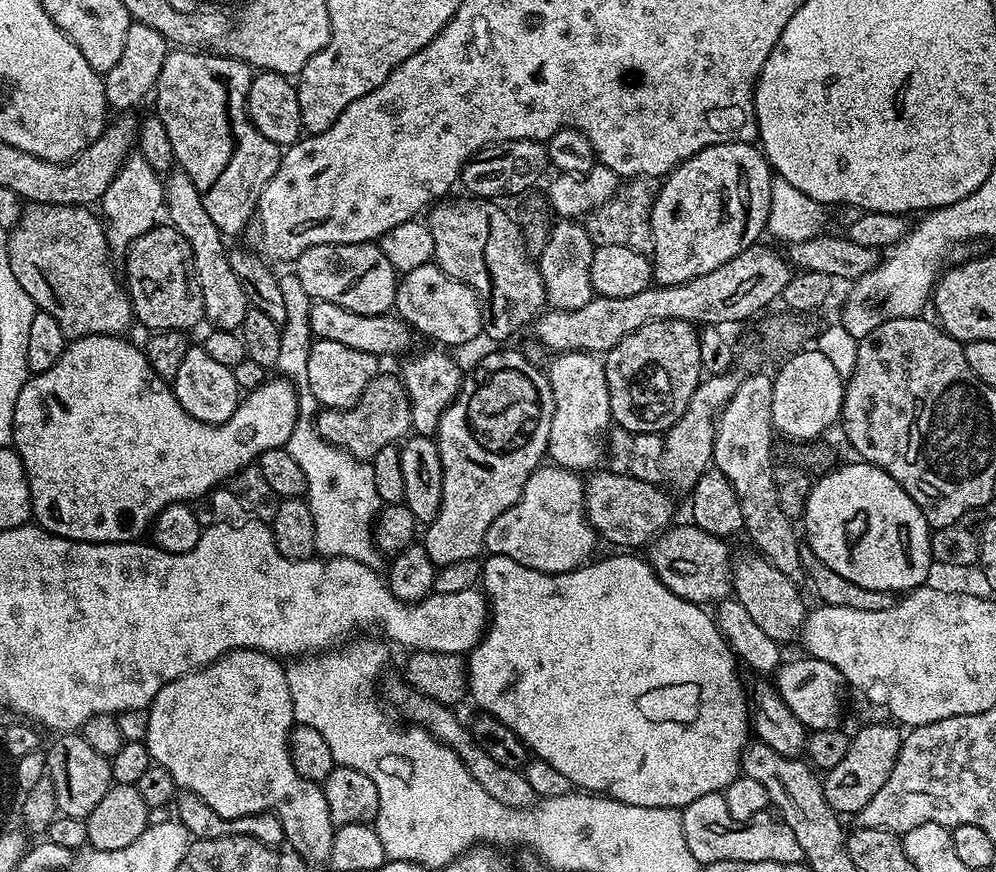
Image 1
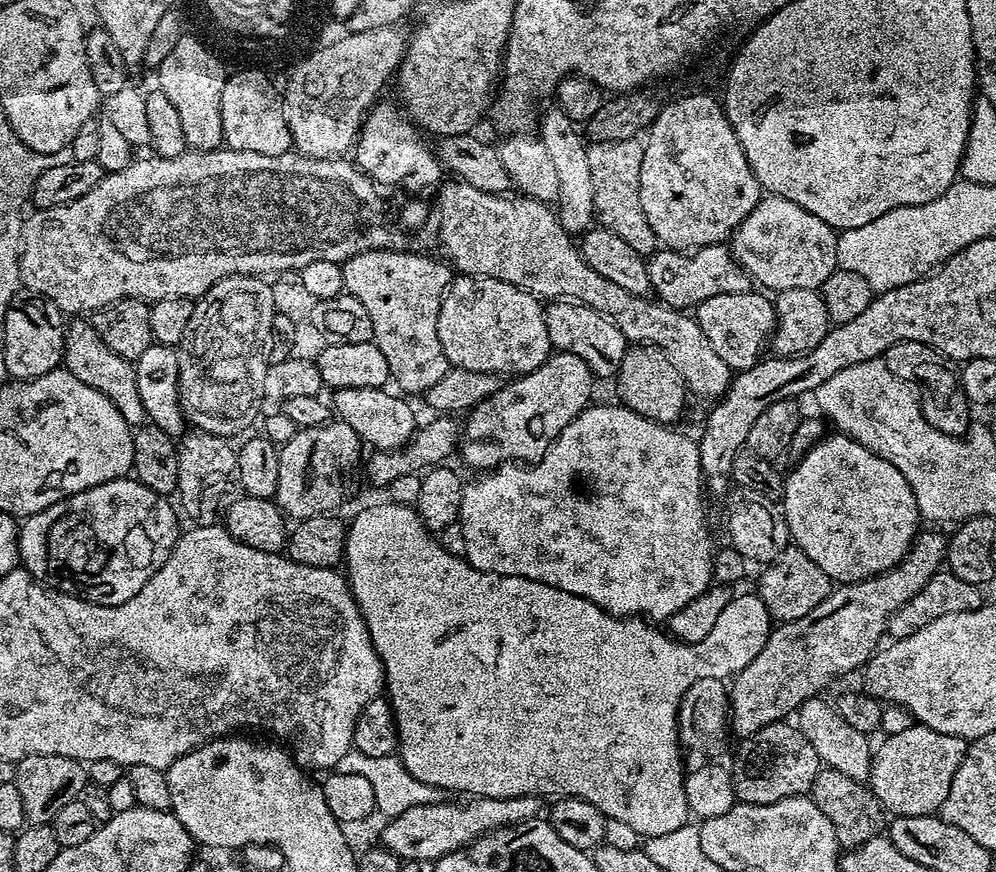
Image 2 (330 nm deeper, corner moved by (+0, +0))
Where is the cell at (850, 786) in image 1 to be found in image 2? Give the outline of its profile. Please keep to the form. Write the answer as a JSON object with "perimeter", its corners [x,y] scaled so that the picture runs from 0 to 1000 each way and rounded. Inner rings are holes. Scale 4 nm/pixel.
{"perimeter":[[[916,828],[913,831],[913,835],[894,841],[884,854],[879,854],[870,898],[889,932],[897,937],[934,936],[943,932],[946,920],[950,920],[954,897],[958,897],[958,888],[962,888],[962,878],[966,878],[973,850],[934,837],[928,830]]]}

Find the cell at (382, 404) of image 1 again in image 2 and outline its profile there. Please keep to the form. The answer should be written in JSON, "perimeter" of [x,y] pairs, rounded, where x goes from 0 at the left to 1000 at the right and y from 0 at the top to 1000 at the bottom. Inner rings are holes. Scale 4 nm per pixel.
{"perimeter":[[[330,481],[327,486],[302,491],[291,507],[279,514],[279,562],[277,579],[290,597],[300,599],[312,592],[323,592],[338,586],[337,581],[353,564],[357,550],[357,536],[362,536],[363,506],[347,484]]]}

